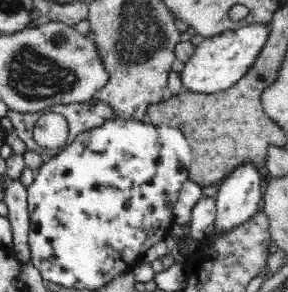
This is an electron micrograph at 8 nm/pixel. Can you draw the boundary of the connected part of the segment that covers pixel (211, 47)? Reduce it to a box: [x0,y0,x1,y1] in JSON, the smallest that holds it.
[181,23,271,95]

